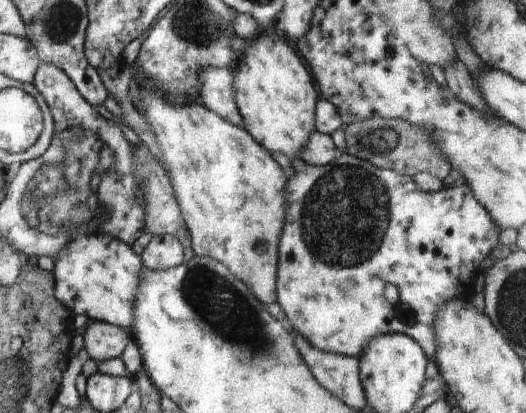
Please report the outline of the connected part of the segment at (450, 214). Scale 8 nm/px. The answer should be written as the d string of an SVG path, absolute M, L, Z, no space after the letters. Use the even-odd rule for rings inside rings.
M338 153L334 162L323 166L306 166L304 171L296 172L287 179L285 187L286 217L277 243L276 293L277 302L285 313L285 323L291 329L302 334L314 347L328 353L342 354L358 358L368 342L376 336L385 333L399 333L410 336L424 350L426 357L435 359L435 331L434 320L438 308L456 295L456 285L460 281L462 269L460 267L479 267L484 257L488 256L495 246L500 246L498 234L500 228L494 223L492 216L476 201L470 186L452 185L449 181L437 193L426 192L417 187L411 177L400 175L394 170L377 168L369 161L348 153ZM396 285L398 288L398 303L390 303L384 297L384 287Z

